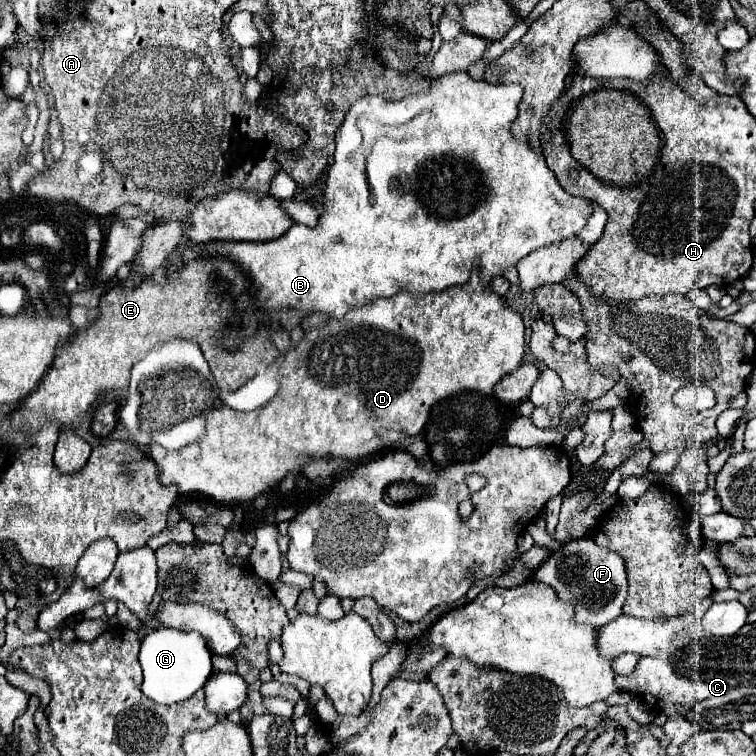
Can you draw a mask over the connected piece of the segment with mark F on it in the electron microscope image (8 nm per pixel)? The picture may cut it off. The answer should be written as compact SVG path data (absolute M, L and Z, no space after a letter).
M577 538L563 544L533 572L533 580L549 584L565 602L573 604L575 598L577 622L585 622L595 628L617 618L627 598L627 574L623 560L615 552L599 548L591 538Z

